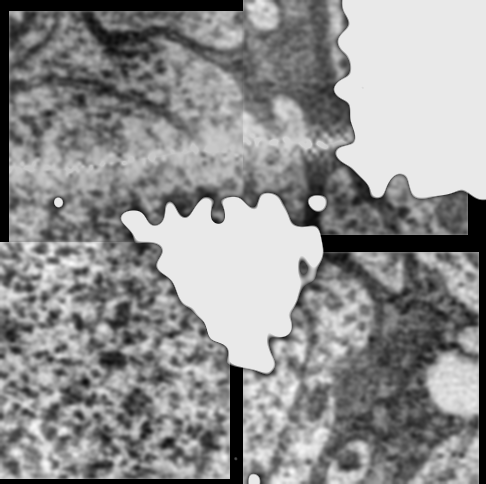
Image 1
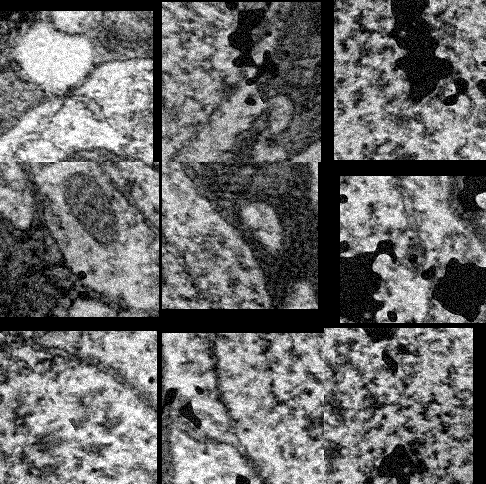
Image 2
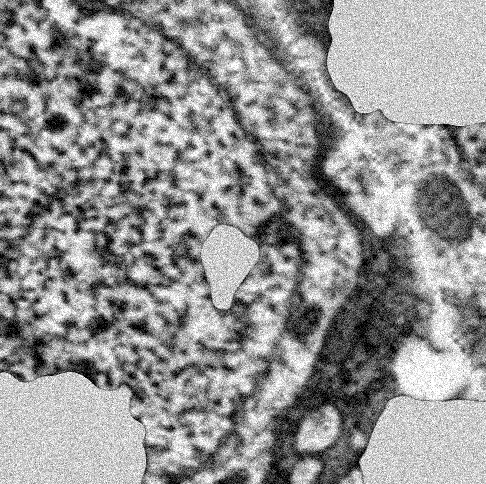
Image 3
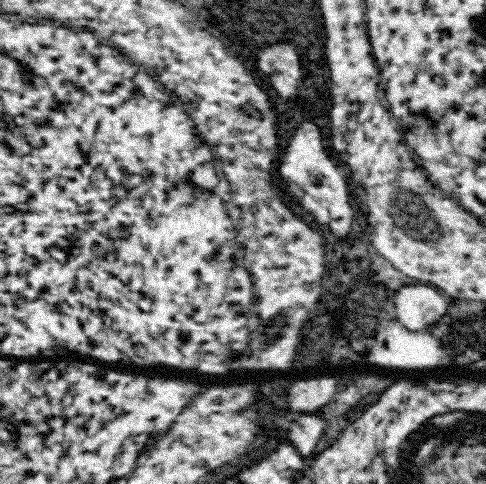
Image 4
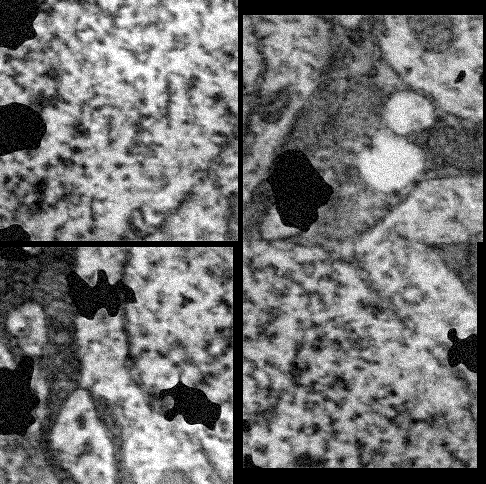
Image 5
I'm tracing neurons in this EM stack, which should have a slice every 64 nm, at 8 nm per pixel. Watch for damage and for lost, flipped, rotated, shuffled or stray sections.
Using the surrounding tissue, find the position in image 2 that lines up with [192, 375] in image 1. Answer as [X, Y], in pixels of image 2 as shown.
[464, 351]

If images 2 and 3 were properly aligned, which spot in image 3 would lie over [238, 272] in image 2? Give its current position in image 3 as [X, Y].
[287, 118]

